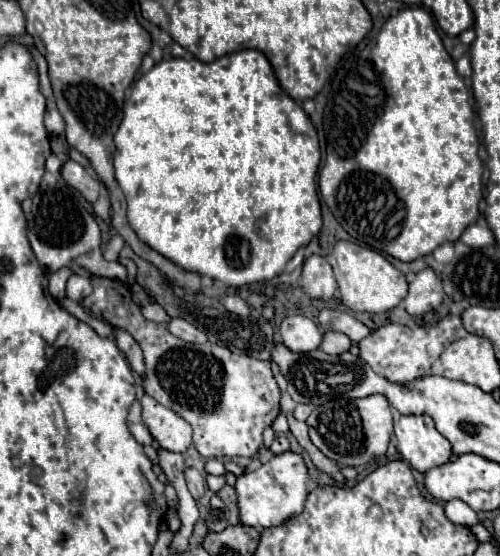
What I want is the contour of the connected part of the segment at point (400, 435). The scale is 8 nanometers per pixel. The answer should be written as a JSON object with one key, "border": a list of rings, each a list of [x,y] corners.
{"border":[[[398,416],[394,434],[402,458],[422,474],[452,458],[450,442],[436,430],[430,416]]]}

